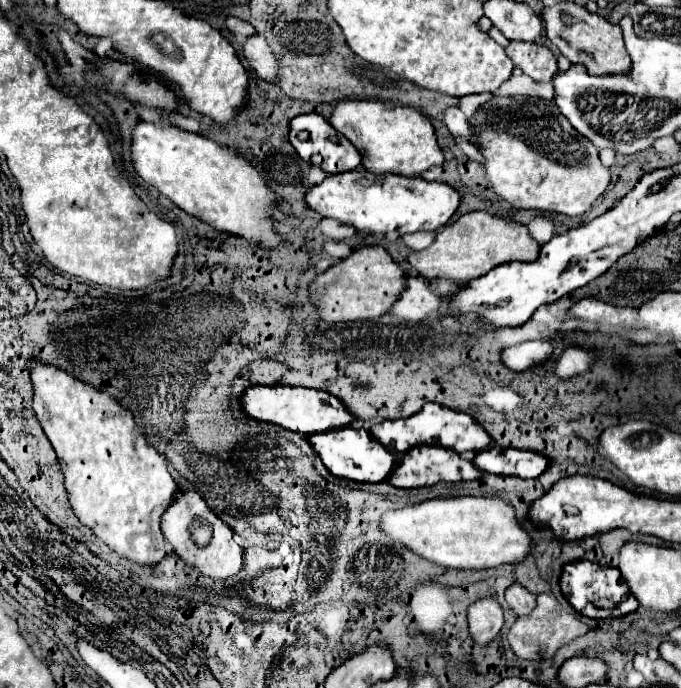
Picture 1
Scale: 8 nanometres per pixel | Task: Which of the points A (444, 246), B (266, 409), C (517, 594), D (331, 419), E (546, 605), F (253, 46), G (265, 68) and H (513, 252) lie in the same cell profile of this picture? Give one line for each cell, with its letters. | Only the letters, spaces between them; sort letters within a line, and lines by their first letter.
A H
B D
C
E
F G

